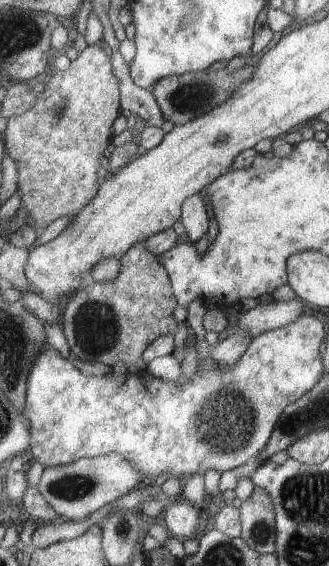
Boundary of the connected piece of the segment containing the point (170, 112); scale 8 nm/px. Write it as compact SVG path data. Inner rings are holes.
M256 64L243 65L241 68L228 72L223 67L216 66L203 71L183 73L182 75L164 76L159 83L155 83L149 90L155 97L164 120L171 124L182 125L191 119L213 110L224 100L227 100L236 88L250 79L255 72Z

